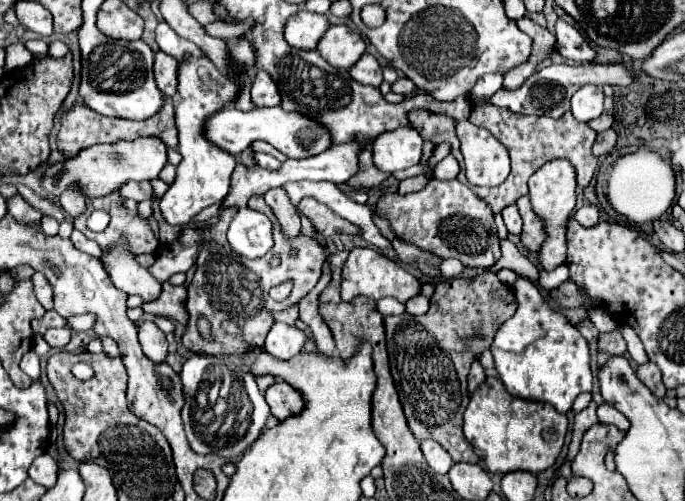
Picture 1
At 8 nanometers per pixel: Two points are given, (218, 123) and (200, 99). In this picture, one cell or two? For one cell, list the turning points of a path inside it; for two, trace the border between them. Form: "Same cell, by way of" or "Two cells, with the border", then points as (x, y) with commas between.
Two cells, with the border (234, 103), (226, 105), (219, 113), (213, 114), (207, 120), (206, 137), (213, 144), (219, 146), (219, 148), (237, 157)

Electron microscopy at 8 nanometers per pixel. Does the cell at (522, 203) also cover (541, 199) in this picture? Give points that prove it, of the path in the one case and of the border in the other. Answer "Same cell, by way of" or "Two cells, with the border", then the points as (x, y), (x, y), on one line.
Two cells, with the border (528, 195), (532, 205)

